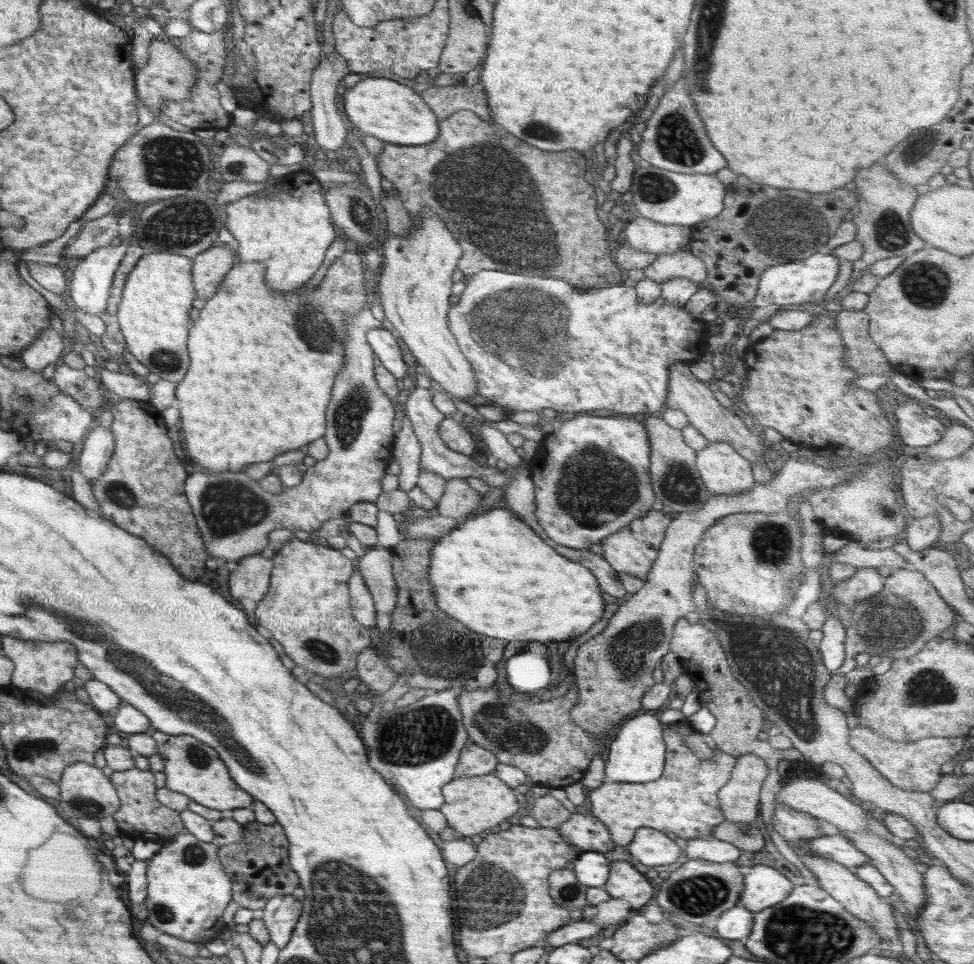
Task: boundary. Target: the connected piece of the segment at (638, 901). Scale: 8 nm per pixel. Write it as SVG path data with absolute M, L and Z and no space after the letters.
M627 861L610 862L610 876L602 888L611 898L628 900L630 908L642 908L654 896L654 886L632 866Z

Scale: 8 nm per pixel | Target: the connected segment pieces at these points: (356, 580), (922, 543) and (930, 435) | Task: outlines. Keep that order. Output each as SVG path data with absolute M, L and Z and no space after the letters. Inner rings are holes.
M357 569L349 578L349 597L352 616L355 617L355 621L373 628L377 622L375 602Z
M936 515L911 519L909 525L901 535L910 549L919 551L935 545L941 533L941 522Z
M910 402L899 404L894 410L894 416L897 420L895 432L908 446L915 448L930 446L944 436L946 426L938 419L926 415L918 404Z

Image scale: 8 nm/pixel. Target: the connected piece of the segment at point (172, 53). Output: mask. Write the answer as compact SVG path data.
M149 37L148 55L149 62L137 72L136 90L137 96L143 100L157 120L162 116L161 106L165 100L183 101L191 95L191 90L197 81L197 68L190 59L186 59L180 53L179 48L168 40L158 40L158 37Z

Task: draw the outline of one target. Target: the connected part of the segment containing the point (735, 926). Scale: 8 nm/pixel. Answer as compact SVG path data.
M740 904L722 914L714 922L718 936L722 940L742 940L752 932L753 914L751 910L742 907Z

